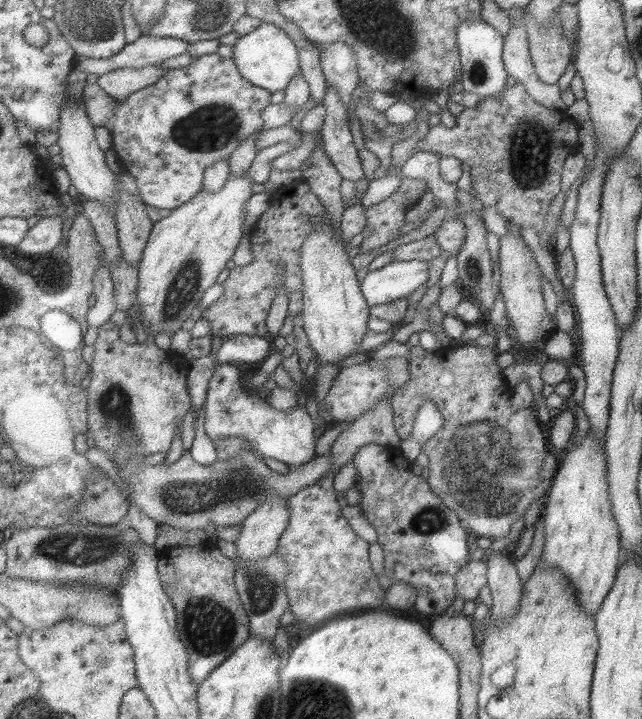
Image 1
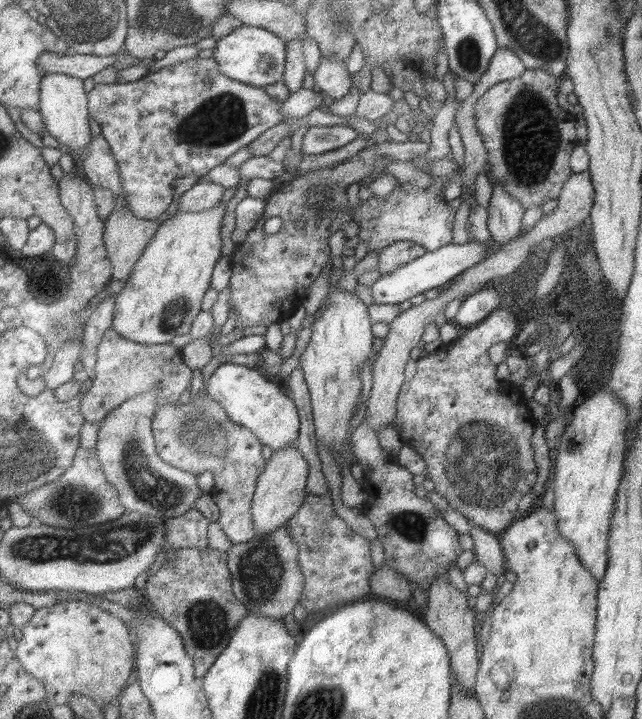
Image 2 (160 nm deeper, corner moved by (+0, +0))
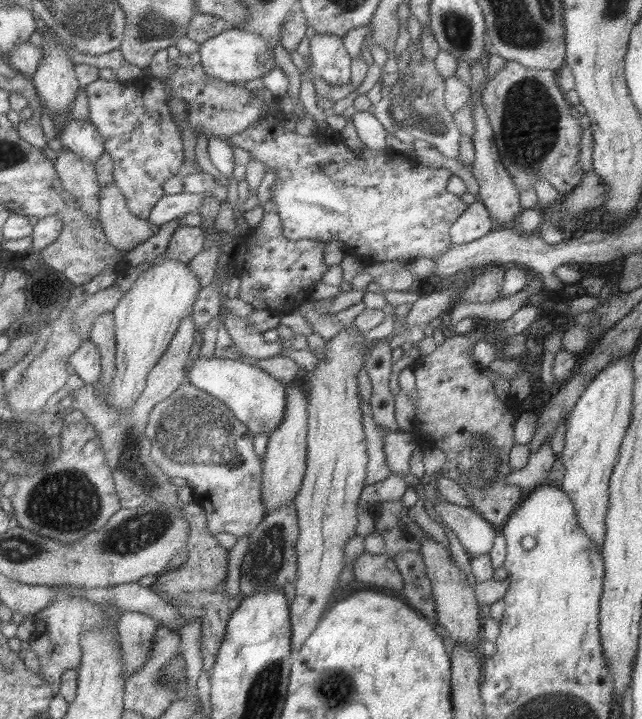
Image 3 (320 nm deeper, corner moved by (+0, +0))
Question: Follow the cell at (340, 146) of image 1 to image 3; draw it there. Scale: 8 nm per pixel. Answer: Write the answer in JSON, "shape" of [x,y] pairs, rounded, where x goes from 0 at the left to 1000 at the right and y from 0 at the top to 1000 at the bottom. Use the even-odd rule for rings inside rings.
{"shape":[[[489,45],[481,61],[486,90],[467,104],[469,113],[497,107],[516,120],[534,120],[545,114],[547,81],[530,50]]]}

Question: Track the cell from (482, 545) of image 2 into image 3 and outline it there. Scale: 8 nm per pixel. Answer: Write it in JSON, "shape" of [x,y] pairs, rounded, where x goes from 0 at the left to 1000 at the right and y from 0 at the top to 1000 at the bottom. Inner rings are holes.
{"shape":[[[681,679],[676,690],[673,707],[678,715],[710,743],[724,768],[731,773],[759,769],[768,757],[773,732],[737,709],[698,700],[681,686]]]}

